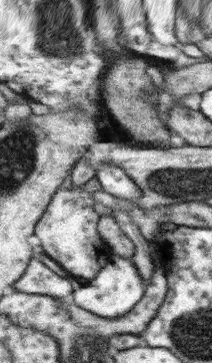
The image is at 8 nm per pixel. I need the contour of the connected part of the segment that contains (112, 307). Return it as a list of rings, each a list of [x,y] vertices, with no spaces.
[[[111,255],[97,276],[89,279],[86,285],[81,285],[72,291],[70,297],[76,306],[88,310],[90,314],[96,314],[102,318],[118,318],[118,316],[124,316],[126,312],[130,312],[132,306],[140,300],[144,293],[144,287],[142,277],[138,277],[131,258]]]

